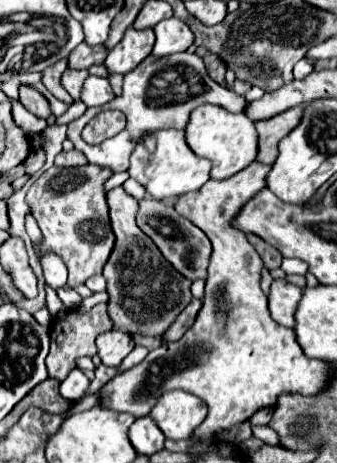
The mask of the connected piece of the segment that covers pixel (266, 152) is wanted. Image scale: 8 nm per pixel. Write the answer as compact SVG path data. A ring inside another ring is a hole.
M305 105L293 107L285 113L279 113L271 119L257 121L255 127L259 131L259 155L257 161L273 163L277 159L277 145L281 137L289 135L301 121L301 113L305 113Z

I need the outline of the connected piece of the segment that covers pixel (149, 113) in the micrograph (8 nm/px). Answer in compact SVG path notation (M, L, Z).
M187 51L171 55L171 57L163 57L163 59L149 55L137 69L133 69L131 73L125 75L121 97L115 97L109 103L109 107L125 113L127 127L121 133L117 133L115 137L111 137L99 145L89 145L81 139L81 129L83 129L83 123L87 123L101 109L87 109L85 115L81 115L79 119L69 123L67 139L73 141L75 149L79 149L89 159L89 163L111 169L113 173L127 171L129 157L133 153L133 145L137 145L137 141L141 141L141 137L145 133L153 133L157 129L185 129L185 125L189 123L189 113L195 107L205 105L205 103L215 103L231 113L243 113L243 109L245 109L245 99L241 95L237 95L235 91L231 91L227 87L217 85L207 75L205 63L199 55L187 53Z

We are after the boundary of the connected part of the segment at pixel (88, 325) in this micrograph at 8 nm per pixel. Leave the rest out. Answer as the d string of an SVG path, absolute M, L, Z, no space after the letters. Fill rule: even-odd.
M99 303L95 305L89 313L79 315L79 313L69 313L65 319L55 319L51 323L51 353L47 357L47 371L49 377L55 377L59 381L63 381L67 377L67 373L75 367L75 359L77 357L93 357L97 353L97 345L95 339L99 333L105 333L113 329L113 323L107 315L107 305Z

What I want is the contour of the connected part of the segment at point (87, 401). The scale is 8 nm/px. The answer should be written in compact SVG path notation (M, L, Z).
M97 395L83 397L81 401L77 401L77 403L73 405L73 409L66 414L66 417L73 415L73 413L81 413L81 411L87 411L91 409L91 407L95 407L95 405L97 405L97 401L99 401L99 397L97 397Z

